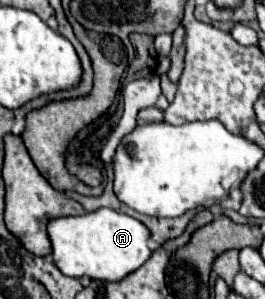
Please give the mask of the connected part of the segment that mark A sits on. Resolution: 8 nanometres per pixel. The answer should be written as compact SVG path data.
M99 208L81 216L53 218L47 224L47 234L53 248L53 262L65 276L87 276L91 280L117 282L129 272L137 270L151 256L151 236L147 228L139 220L115 212L113 208Z

